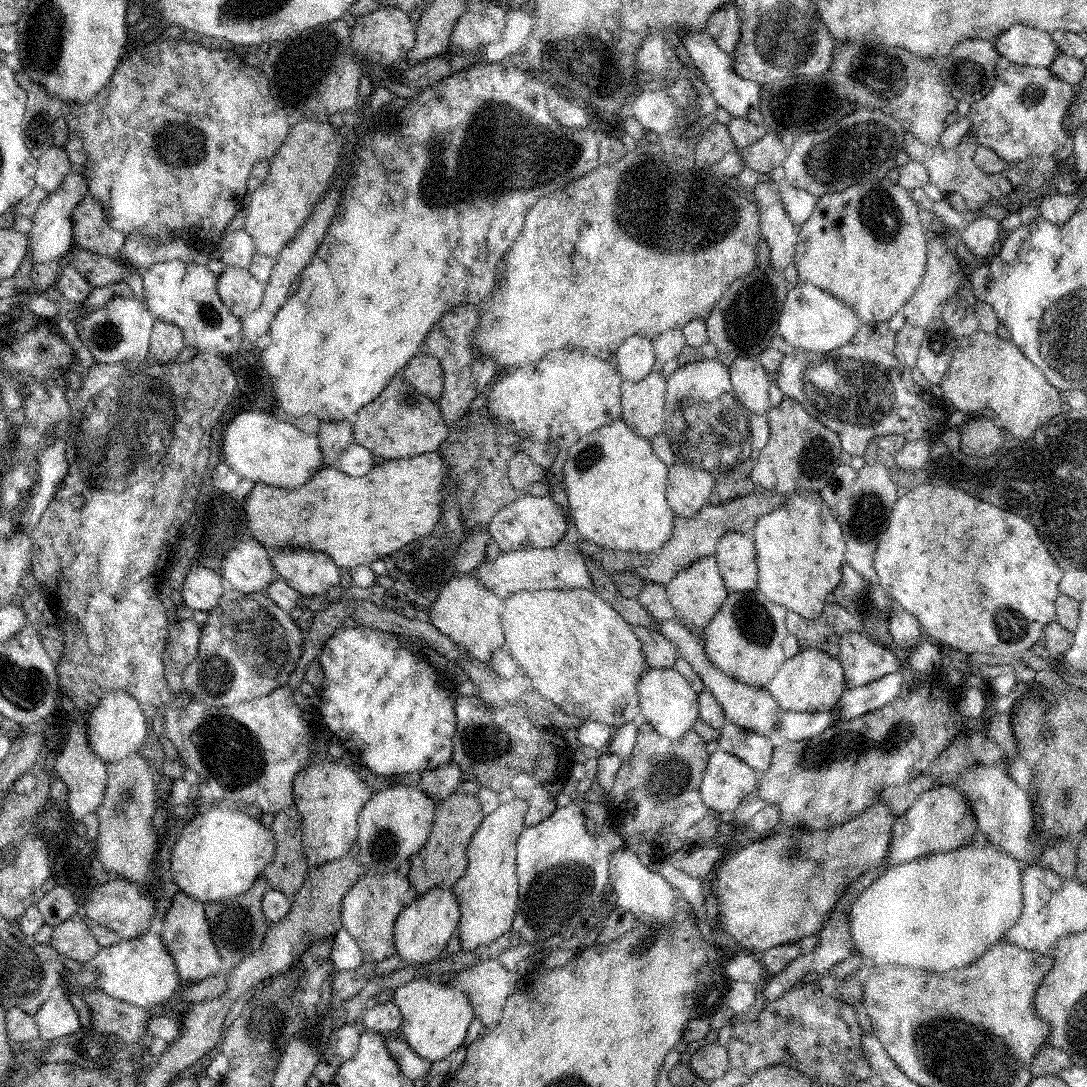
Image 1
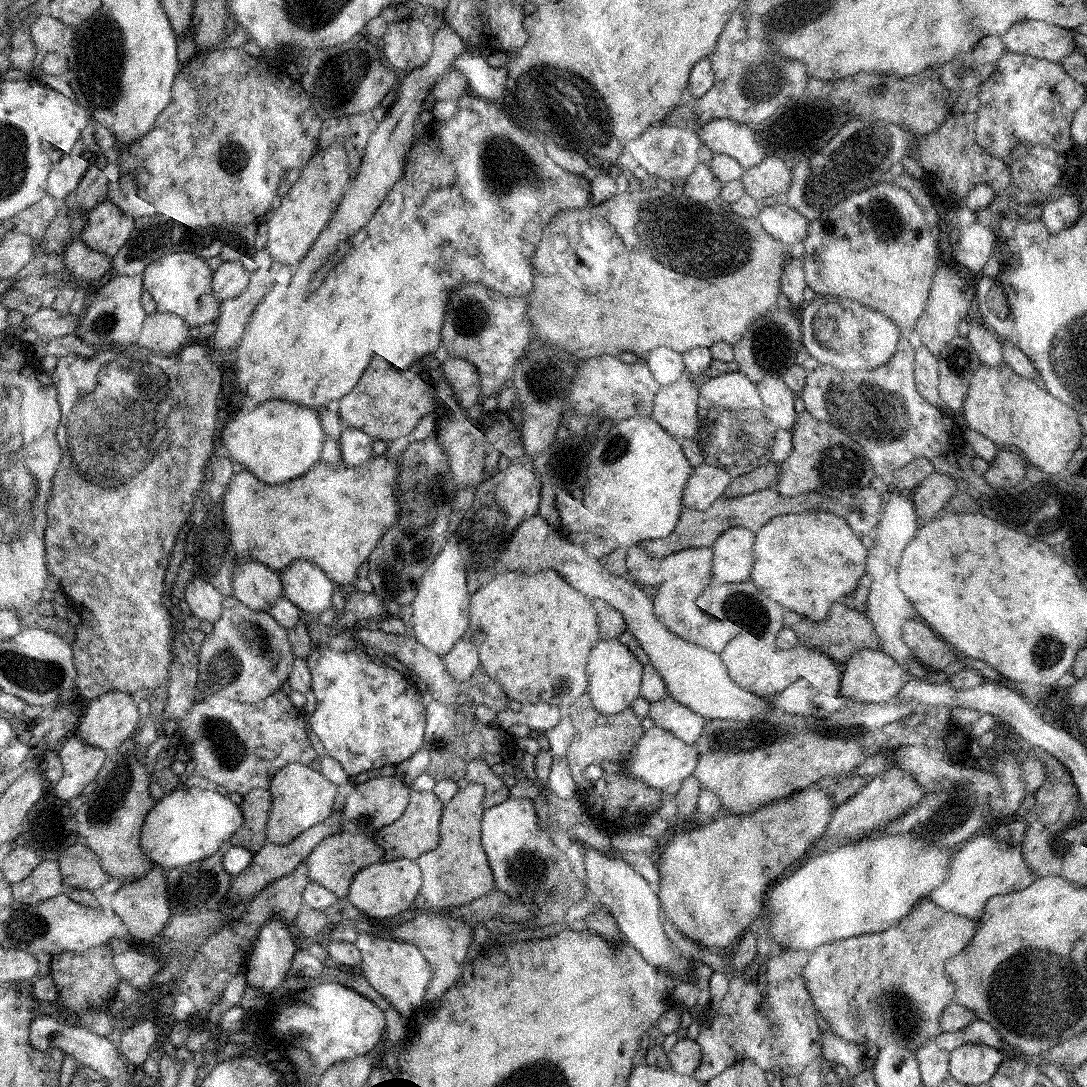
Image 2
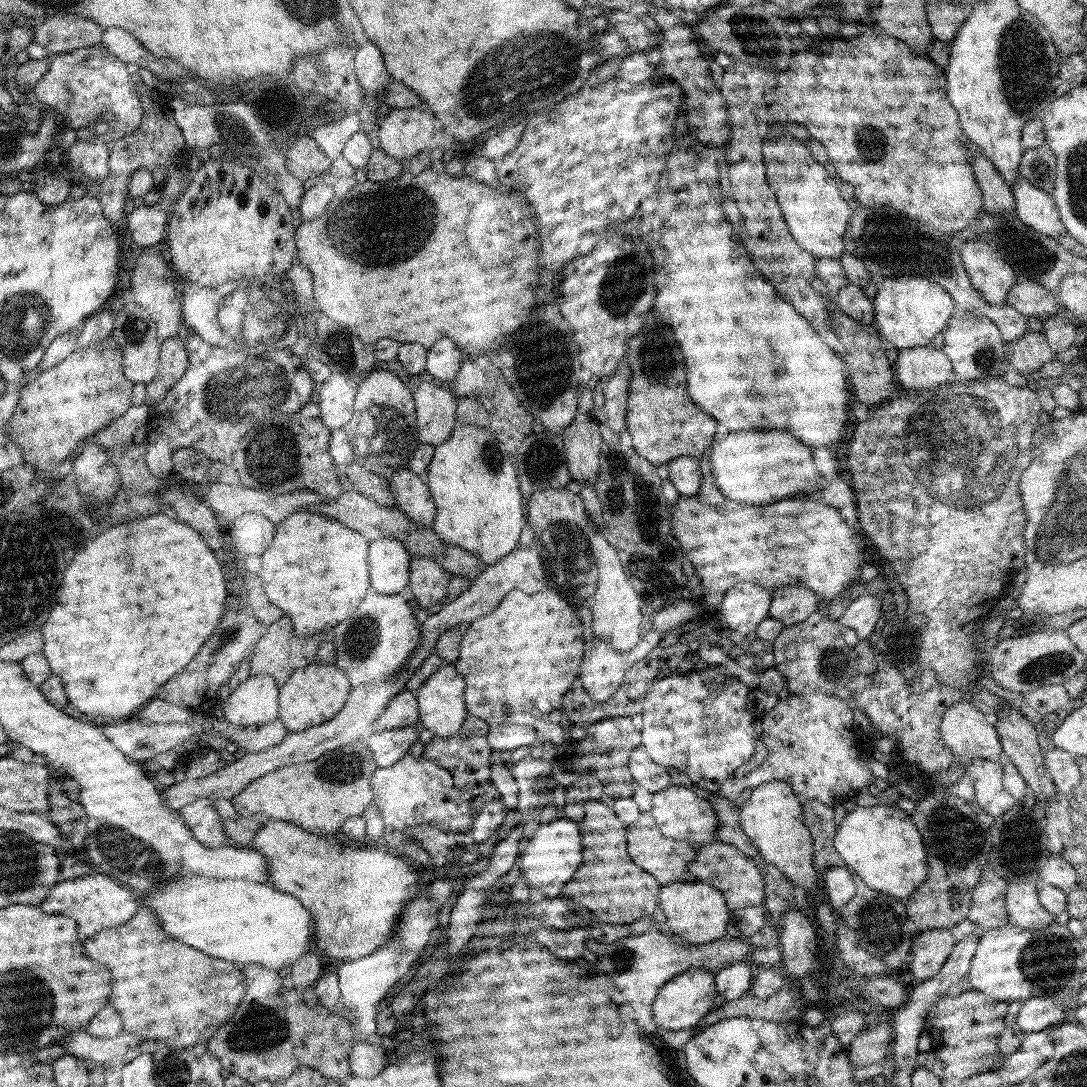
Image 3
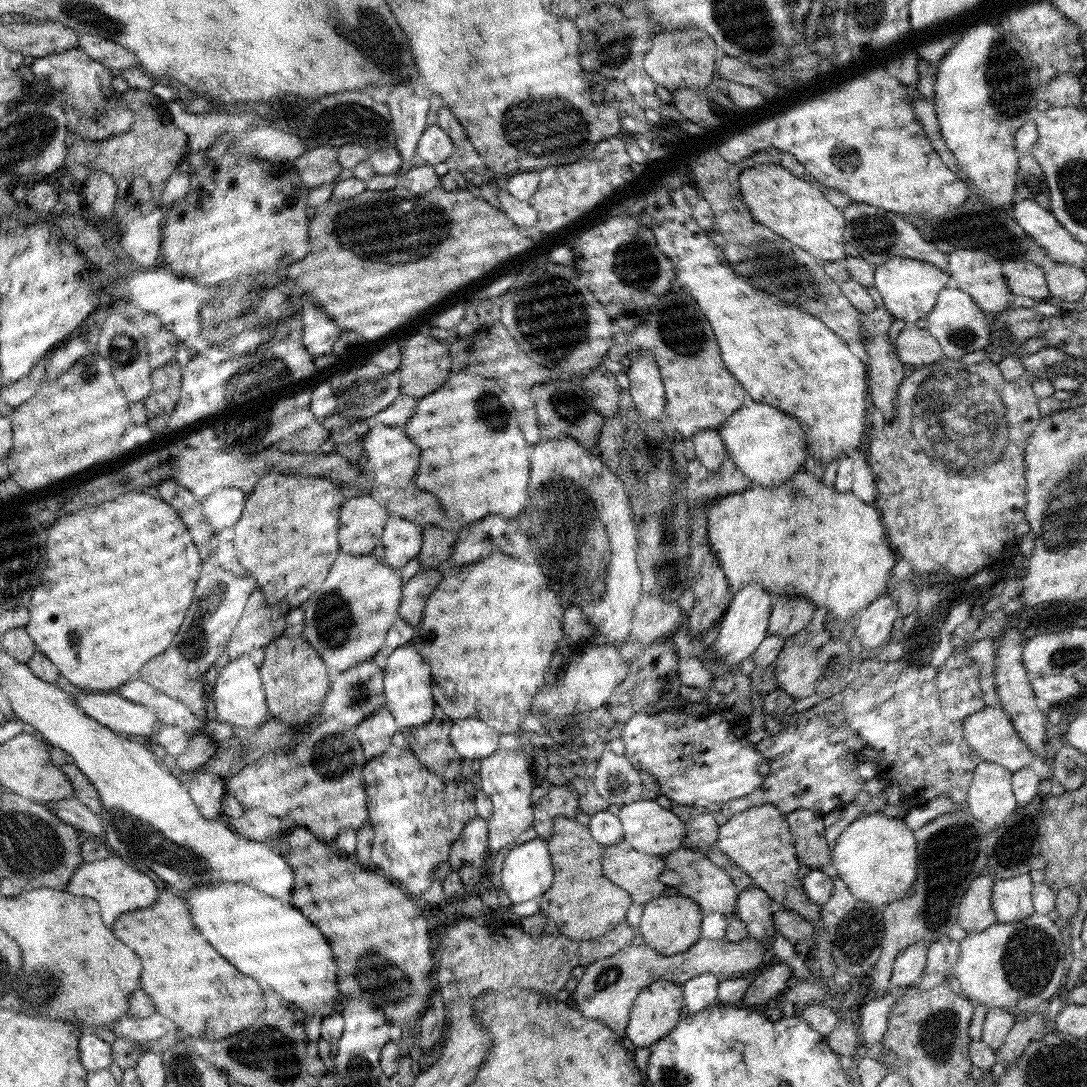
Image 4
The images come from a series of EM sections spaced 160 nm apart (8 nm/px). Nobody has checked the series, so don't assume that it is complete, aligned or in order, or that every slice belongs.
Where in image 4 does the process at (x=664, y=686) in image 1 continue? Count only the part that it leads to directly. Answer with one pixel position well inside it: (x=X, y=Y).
(x=408, y=681)

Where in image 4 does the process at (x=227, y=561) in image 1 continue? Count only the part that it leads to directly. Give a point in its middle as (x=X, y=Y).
(x=790, y=616)

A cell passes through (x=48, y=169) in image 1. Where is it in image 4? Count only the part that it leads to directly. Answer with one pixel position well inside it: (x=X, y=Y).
(x=1039, y=222)

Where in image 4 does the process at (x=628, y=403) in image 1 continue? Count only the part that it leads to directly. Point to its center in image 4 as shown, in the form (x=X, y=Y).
(x=426, y=362)

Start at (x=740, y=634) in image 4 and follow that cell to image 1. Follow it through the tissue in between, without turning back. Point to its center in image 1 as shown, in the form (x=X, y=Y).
(x=306, y=571)

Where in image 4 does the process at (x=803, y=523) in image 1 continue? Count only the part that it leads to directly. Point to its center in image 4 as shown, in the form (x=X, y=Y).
(x=287, y=532)

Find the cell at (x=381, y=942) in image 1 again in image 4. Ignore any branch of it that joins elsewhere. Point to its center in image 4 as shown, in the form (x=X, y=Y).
(x=689, y=872)

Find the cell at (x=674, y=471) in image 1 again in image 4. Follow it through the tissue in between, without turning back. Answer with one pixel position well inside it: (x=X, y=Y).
(x=394, y=460)

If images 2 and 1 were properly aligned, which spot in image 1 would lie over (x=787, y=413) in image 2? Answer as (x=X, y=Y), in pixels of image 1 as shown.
(x=760, y=399)

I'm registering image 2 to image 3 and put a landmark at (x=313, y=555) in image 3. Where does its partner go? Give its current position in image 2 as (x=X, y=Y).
(x=810, y=547)

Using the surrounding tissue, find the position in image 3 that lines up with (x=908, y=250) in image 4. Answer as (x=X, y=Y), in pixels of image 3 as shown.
(x=916, y=253)

